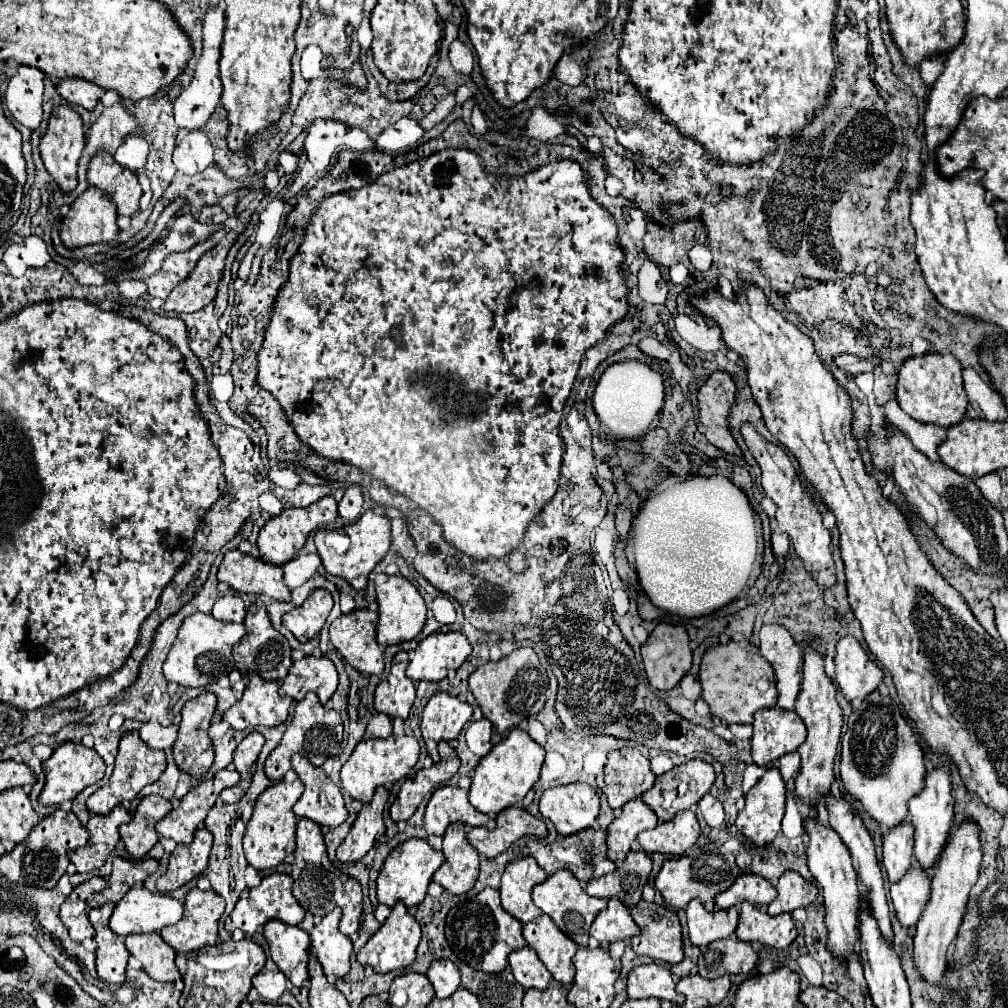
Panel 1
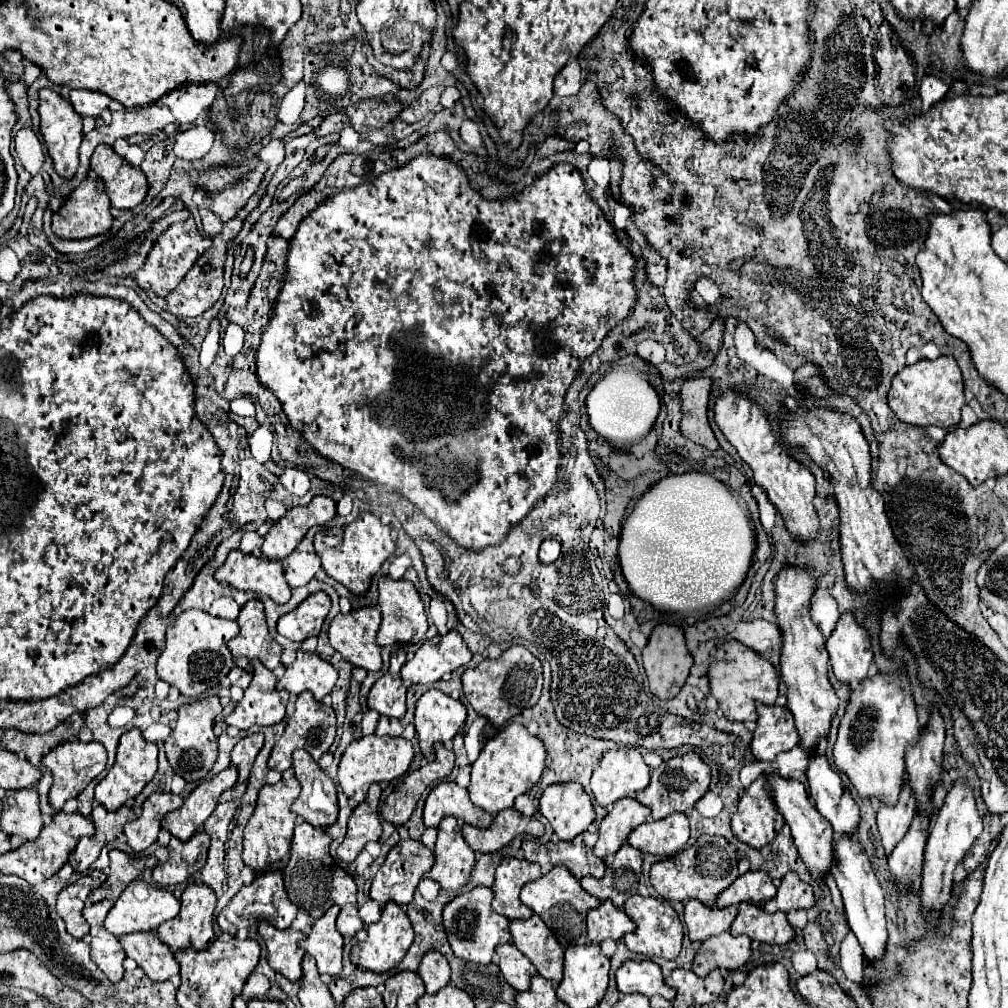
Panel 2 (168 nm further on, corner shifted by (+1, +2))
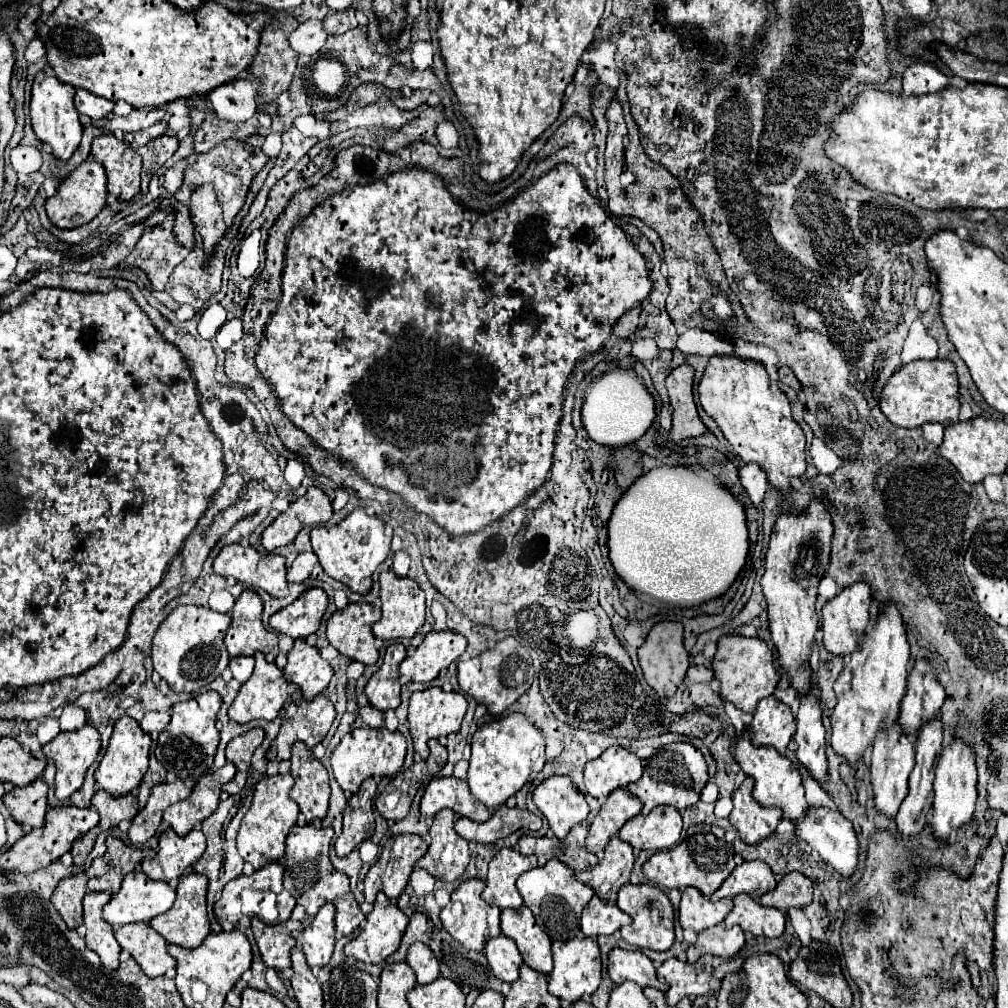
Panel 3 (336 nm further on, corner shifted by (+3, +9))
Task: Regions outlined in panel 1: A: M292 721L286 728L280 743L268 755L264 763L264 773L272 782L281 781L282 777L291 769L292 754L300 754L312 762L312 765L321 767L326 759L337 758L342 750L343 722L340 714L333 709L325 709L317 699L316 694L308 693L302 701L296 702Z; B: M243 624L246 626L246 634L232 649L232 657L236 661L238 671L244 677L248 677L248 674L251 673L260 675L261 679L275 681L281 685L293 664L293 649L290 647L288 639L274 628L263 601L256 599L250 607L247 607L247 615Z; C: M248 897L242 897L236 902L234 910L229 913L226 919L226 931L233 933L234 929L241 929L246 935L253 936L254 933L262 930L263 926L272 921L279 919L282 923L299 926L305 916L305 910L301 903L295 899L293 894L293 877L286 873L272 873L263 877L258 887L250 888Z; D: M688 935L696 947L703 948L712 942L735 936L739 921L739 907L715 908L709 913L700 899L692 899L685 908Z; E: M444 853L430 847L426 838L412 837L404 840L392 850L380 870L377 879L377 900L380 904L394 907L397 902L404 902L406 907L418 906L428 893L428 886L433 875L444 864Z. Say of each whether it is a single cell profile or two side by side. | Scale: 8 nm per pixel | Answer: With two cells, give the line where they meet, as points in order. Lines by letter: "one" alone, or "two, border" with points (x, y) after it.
A: one
B: one
C: one
D: one
E: one

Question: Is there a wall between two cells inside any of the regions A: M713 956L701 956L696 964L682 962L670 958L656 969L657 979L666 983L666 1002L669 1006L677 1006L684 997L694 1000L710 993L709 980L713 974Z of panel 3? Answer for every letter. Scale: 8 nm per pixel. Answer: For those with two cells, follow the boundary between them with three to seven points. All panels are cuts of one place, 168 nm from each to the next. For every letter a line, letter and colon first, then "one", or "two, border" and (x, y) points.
A: one

